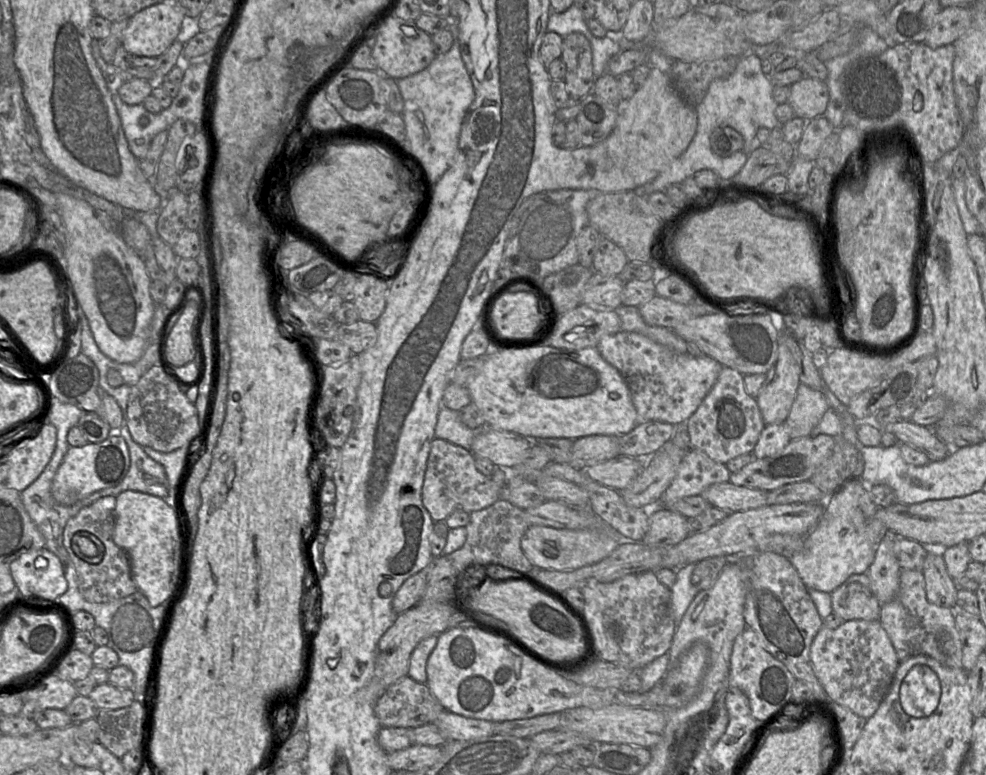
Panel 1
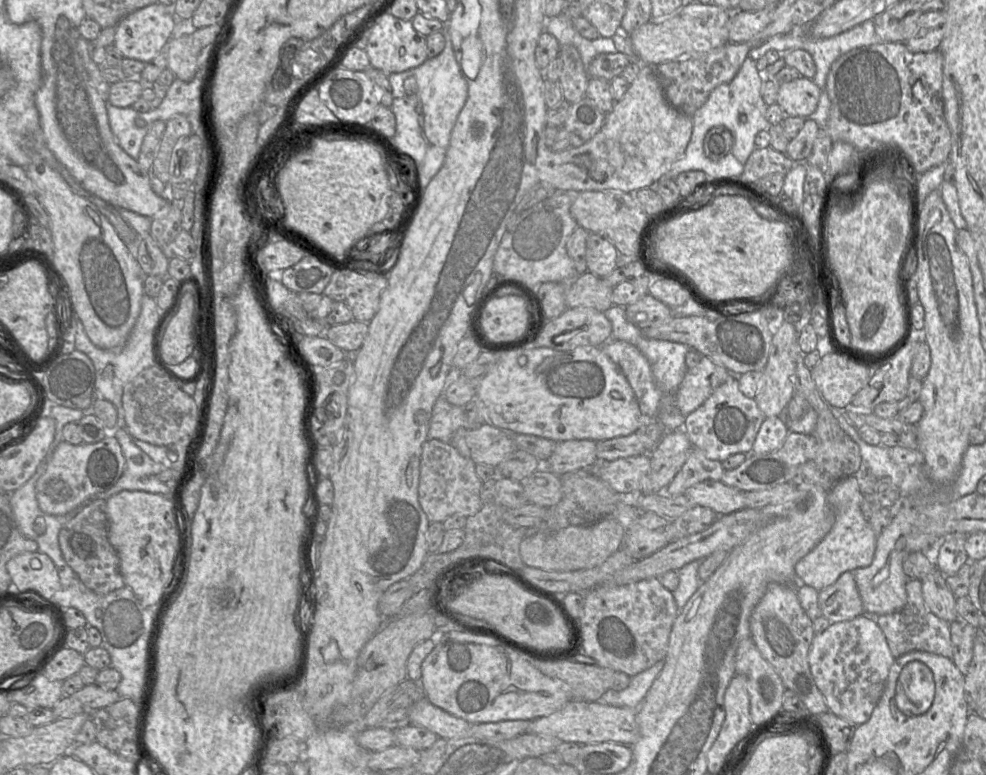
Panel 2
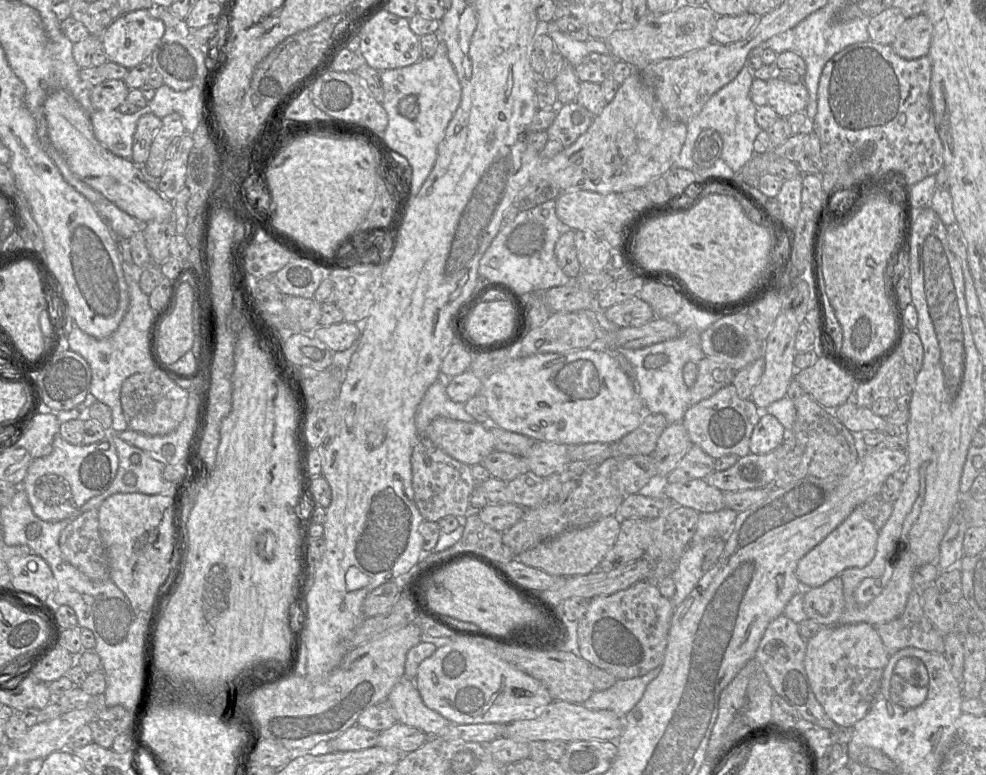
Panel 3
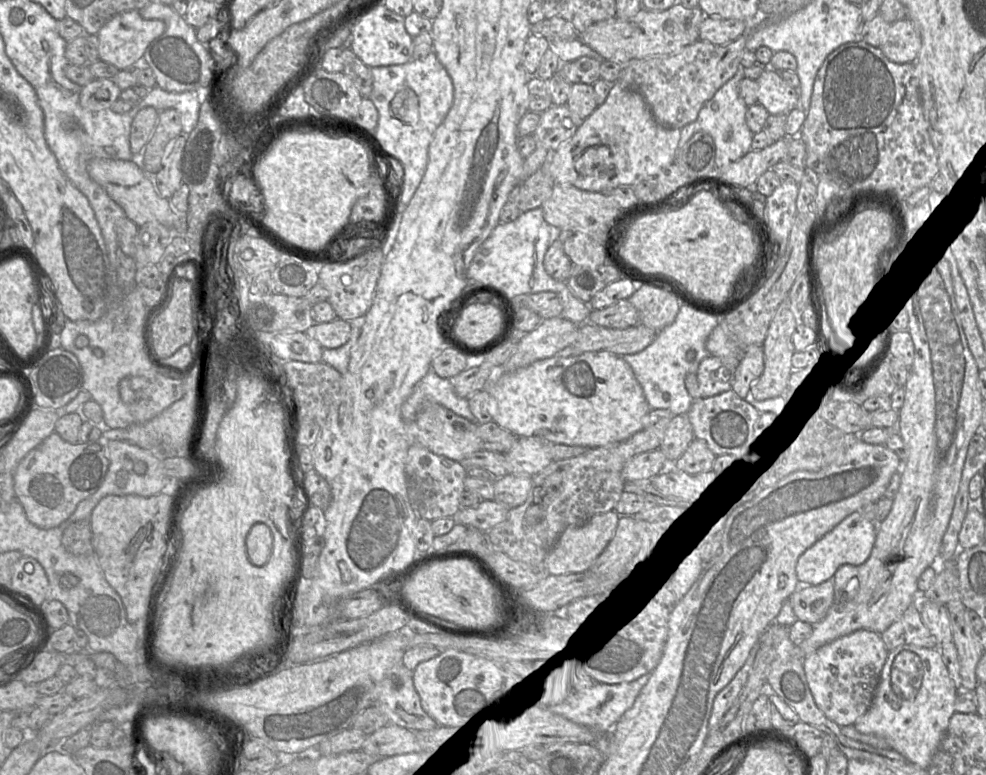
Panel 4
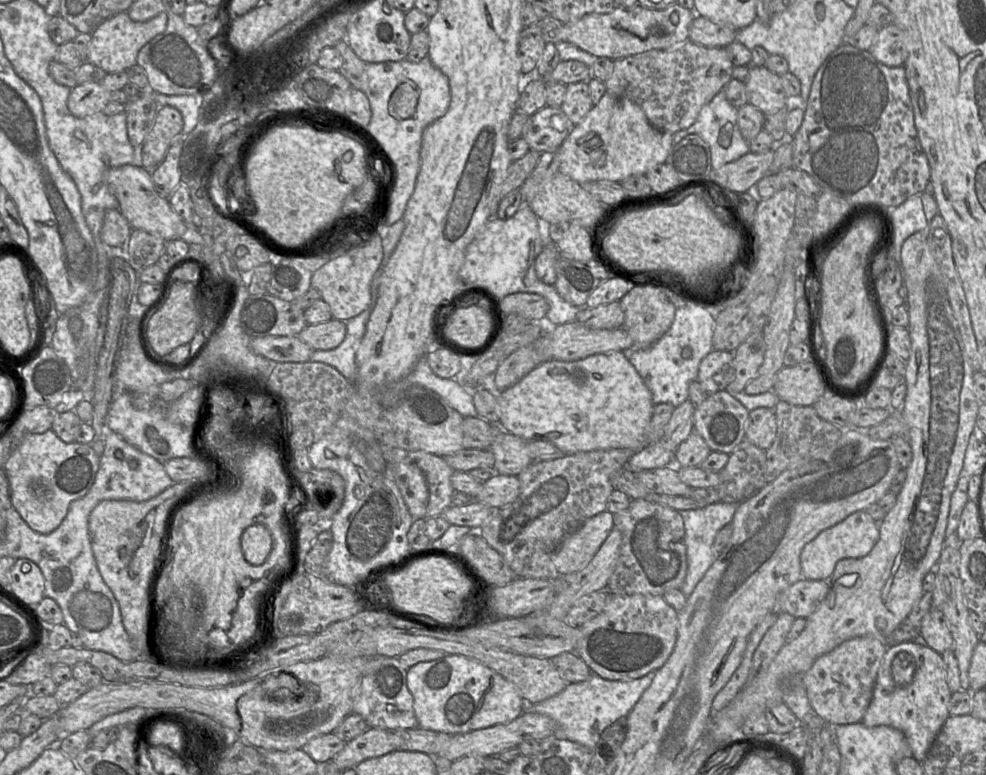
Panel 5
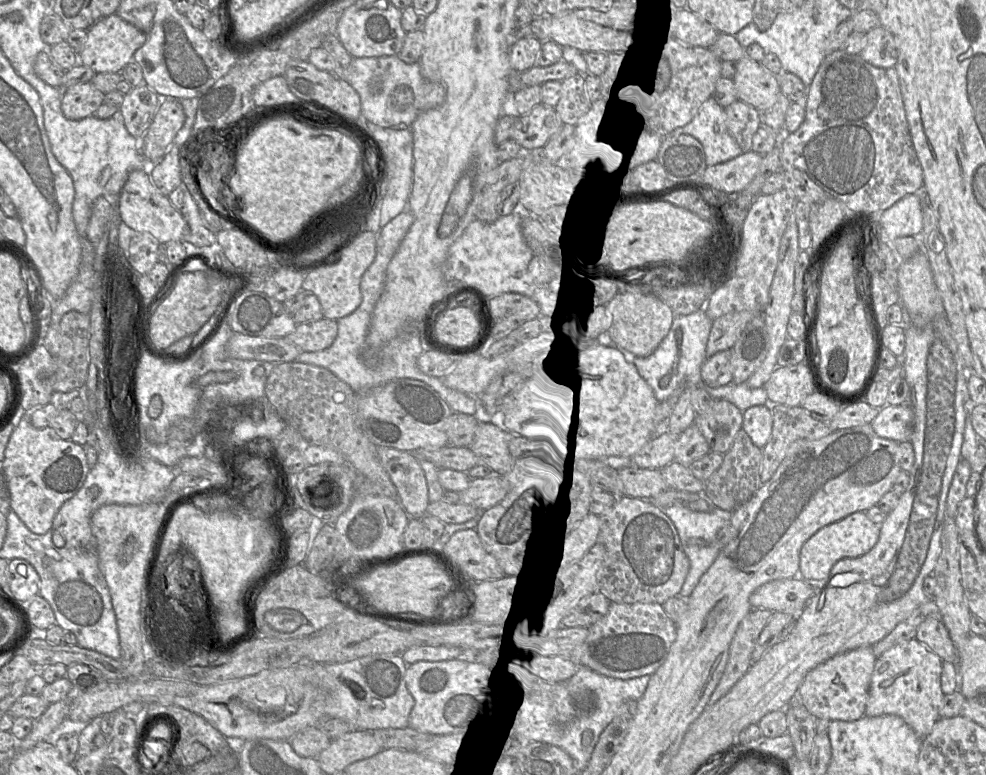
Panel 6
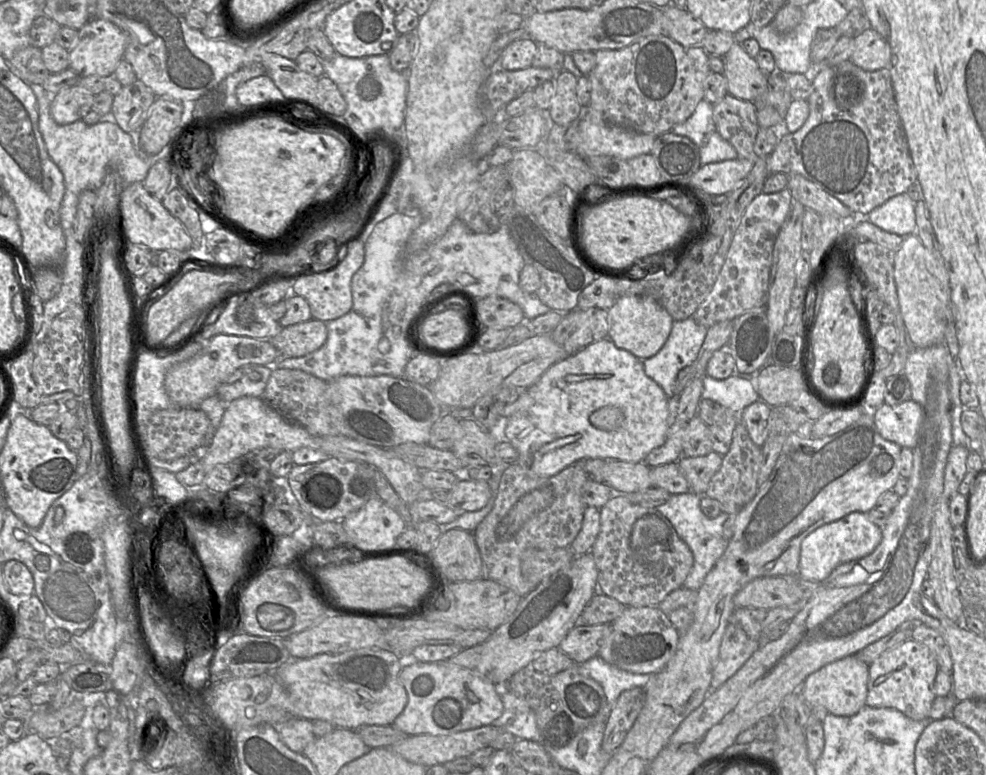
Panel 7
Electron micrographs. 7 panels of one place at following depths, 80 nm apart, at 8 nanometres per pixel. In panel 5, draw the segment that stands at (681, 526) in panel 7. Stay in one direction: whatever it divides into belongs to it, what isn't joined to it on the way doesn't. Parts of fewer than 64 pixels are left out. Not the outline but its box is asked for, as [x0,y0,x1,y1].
[678,503,738,597]

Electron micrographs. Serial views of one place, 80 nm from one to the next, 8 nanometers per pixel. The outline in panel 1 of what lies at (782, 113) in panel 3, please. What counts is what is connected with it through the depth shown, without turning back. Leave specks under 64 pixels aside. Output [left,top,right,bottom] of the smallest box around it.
[788,76,829,120]

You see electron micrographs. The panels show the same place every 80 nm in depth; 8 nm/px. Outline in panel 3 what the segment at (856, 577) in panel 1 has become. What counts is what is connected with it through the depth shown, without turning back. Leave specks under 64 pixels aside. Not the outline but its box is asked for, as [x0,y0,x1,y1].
[805,575,844,626]

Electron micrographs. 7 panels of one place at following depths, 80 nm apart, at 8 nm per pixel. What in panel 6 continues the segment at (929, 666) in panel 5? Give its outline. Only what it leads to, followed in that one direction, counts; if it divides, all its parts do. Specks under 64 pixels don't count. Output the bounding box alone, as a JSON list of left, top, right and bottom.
[865,638,944,739]

